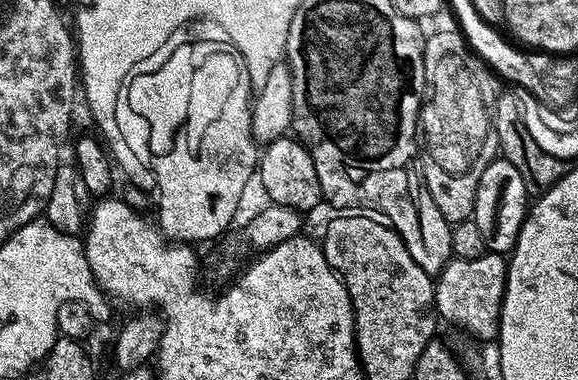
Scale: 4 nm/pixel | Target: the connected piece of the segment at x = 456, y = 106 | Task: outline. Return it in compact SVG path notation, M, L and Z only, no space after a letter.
M460 31L437 32L434 36L426 35L424 37L424 42L425 49L423 50L423 66L425 67L425 94L421 98L421 119L419 121L419 132L423 137L423 160L425 156L425 164L423 163L423 179L427 186L427 190L431 194L431 198L435 198L435 206L439 206L439 214L443 214L443 218L449 221L450 225L454 225L472 217L473 207L475 206L475 190L479 190L479 178L483 178L483 170L487 170L487 166L490 162L498 159L499 156L497 131L493 125L491 100L488 100L488 98L485 97L485 92L481 89L493 88L496 84L499 84L499 80L491 71L489 65L487 65L472 48L470 48L468 41L462 36Z

